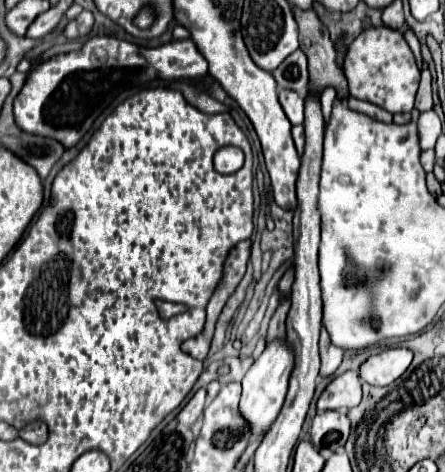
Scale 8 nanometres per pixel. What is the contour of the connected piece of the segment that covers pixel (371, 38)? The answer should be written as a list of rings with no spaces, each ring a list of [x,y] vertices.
[[[372,27],[354,39],[344,57],[344,75],[348,79],[350,95],[370,101],[390,113],[408,113],[414,109],[420,69],[404,37],[388,27]]]

